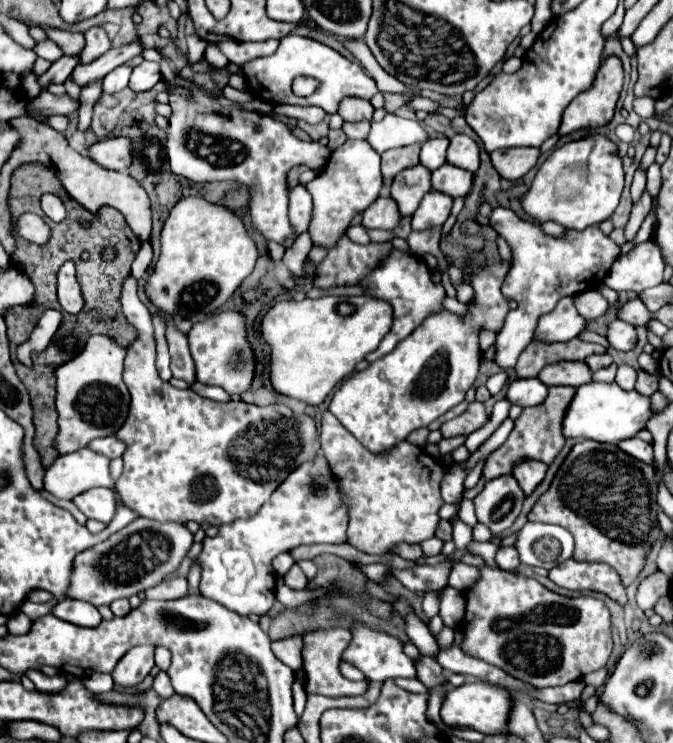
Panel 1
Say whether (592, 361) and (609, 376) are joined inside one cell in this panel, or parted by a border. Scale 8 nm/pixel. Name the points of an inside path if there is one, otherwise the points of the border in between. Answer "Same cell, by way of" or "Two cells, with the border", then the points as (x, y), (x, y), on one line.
Two cells, with the border (593, 373), (600, 369), (609, 367), (611, 364), (614, 363)

